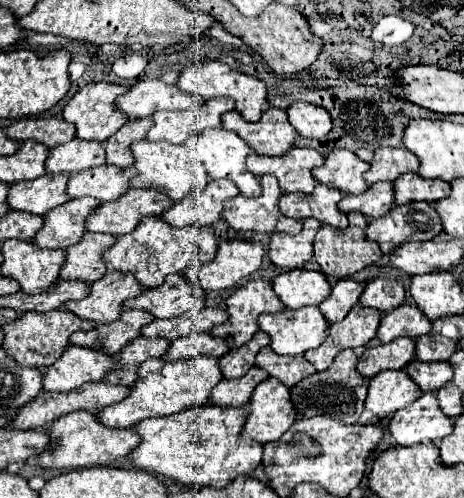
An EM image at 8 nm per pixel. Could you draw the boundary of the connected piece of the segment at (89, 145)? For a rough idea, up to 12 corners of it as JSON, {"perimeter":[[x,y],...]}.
{"perimeter":[[71,140],[49,150],[47,172],[77,174],[103,166],[97,140]]}

